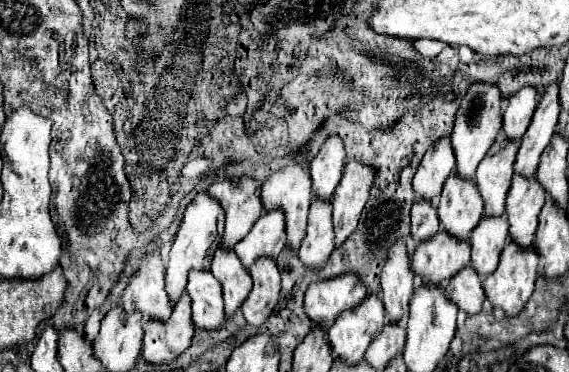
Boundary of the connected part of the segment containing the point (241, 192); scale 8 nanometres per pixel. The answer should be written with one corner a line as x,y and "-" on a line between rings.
251,178
223,180
209,186
209,196
213,196
225,212
223,248
233,248
263,214
263,204
257,190
259,184

